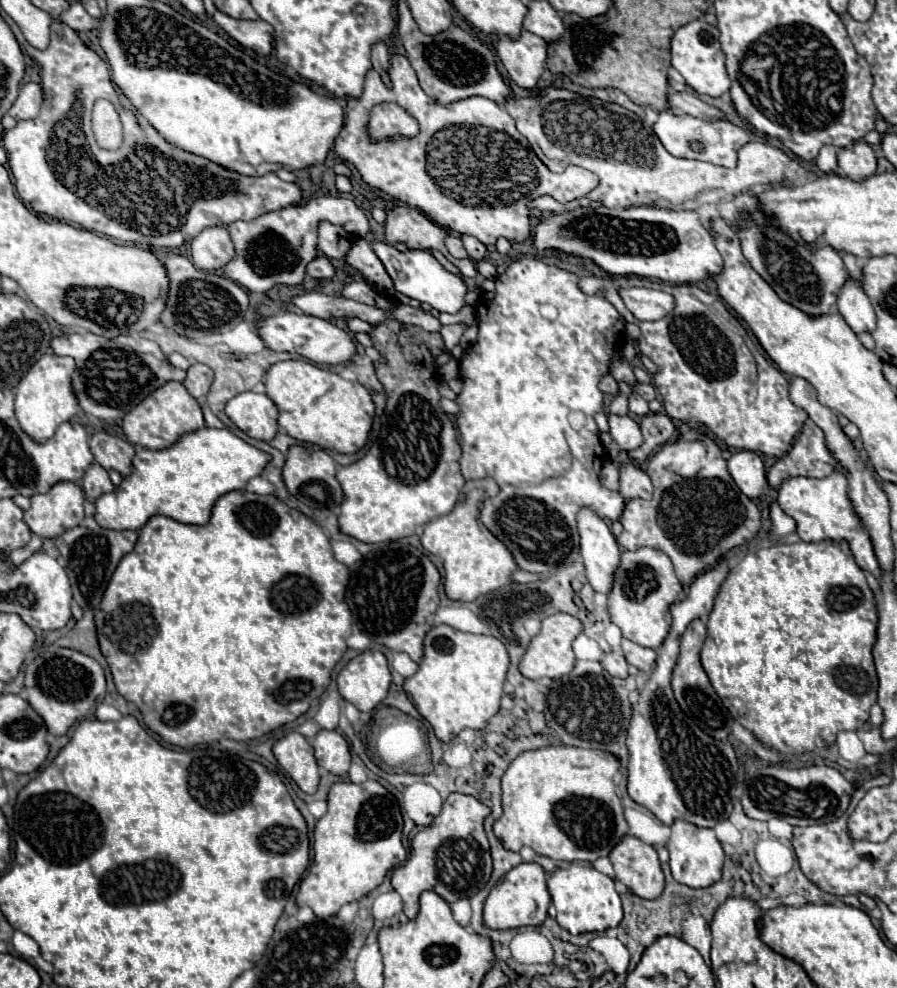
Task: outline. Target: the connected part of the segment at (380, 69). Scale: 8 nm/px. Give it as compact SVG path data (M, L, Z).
M374 44L374 48L372 48L372 64L374 64L374 70L382 76L384 84L386 84L388 88L392 88L390 78L388 78L390 54L388 54L388 50L386 50L386 44Z

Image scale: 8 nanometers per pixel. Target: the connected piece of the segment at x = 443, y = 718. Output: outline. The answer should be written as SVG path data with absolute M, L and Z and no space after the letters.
M440 624L432 626L424 640L424 660L418 666L418 672L404 682L404 690L408 698L414 702L416 710L432 724L438 740L452 742L460 730L464 728L484 728L486 722L498 712L500 698L504 694L504 680L508 672L510 660L506 646L494 638L494 636L482 636L482 634L466 634L460 630L454 630L452 626Z

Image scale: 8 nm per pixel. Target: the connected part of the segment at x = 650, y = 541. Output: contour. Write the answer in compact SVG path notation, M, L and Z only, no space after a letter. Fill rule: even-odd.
M682 424L680 430L682 430L682 440L664 444L648 462L646 471L654 484L652 500L626 502L624 512L620 516L624 532L618 536L618 544L626 550L638 550L642 546L662 550L672 560L680 584L688 588L698 574L710 570L726 552L756 538L760 530L760 510L754 504L754 500L744 496L740 488L734 484L732 476L726 470L724 458L720 458L718 444L712 438L694 432L686 424Z

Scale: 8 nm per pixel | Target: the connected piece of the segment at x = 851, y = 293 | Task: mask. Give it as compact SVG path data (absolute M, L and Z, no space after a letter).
M848 280L844 284L842 292L838 294L838 312L856 334L874 332L876 328L876 314L866 292L862 292L860 280Z

